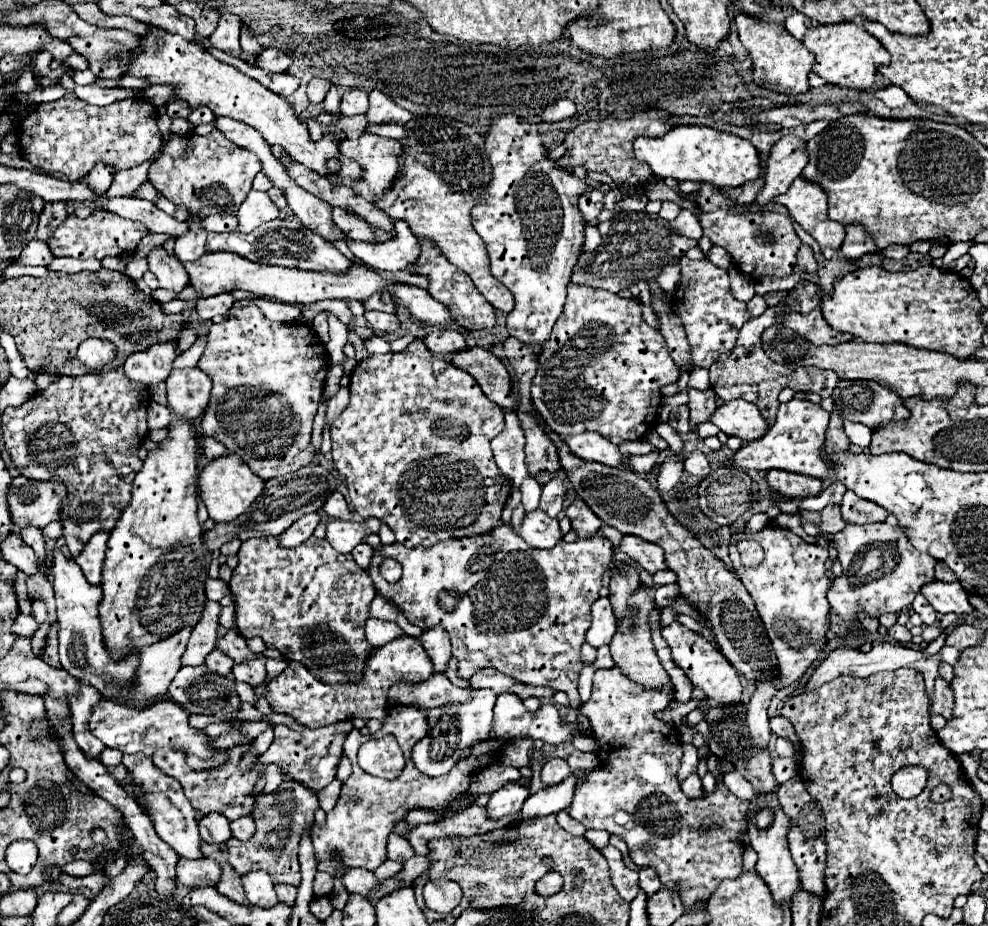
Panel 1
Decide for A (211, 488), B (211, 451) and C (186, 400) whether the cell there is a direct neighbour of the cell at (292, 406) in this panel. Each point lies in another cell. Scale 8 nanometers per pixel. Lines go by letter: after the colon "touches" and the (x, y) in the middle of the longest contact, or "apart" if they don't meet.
A: touches (248, 466)
B: touches (220, 442)
C: touches (211, 386)

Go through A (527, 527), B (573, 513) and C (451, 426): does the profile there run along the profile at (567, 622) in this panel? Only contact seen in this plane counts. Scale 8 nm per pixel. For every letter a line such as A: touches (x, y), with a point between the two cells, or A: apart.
A: touches (536, 547)
B: touches (587, 537)
C: touches (447, 539)

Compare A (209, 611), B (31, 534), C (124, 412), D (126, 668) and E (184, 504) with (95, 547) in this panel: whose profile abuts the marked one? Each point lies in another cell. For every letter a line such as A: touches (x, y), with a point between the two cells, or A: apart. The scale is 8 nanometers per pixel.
A: apart
B: apart
C: touches (90, 539)
D: touches (83, 575)
E: touches (104, 559)

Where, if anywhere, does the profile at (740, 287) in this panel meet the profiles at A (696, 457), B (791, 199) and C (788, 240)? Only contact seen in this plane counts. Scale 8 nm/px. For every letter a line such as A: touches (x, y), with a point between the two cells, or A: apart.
A: apart
B: apart
C: touches (744, 272)

